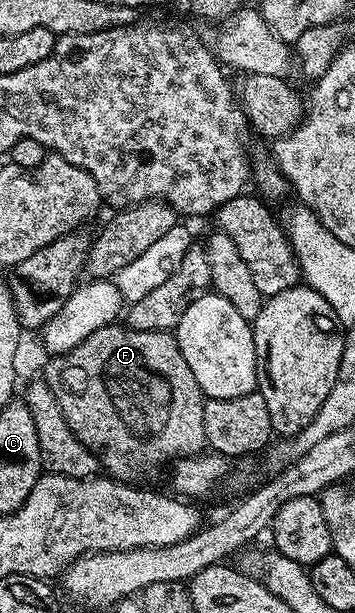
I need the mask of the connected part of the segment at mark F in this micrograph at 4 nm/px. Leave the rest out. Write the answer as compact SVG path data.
M111 325L96 329L92 337L80 341L71 351L47 360L44 382L56 393L64 421L68 421L72 433L97 457L101 470L109 478L134 485L149 471L197 455L206 447L204 396L171 332L137 331L125 325Z

